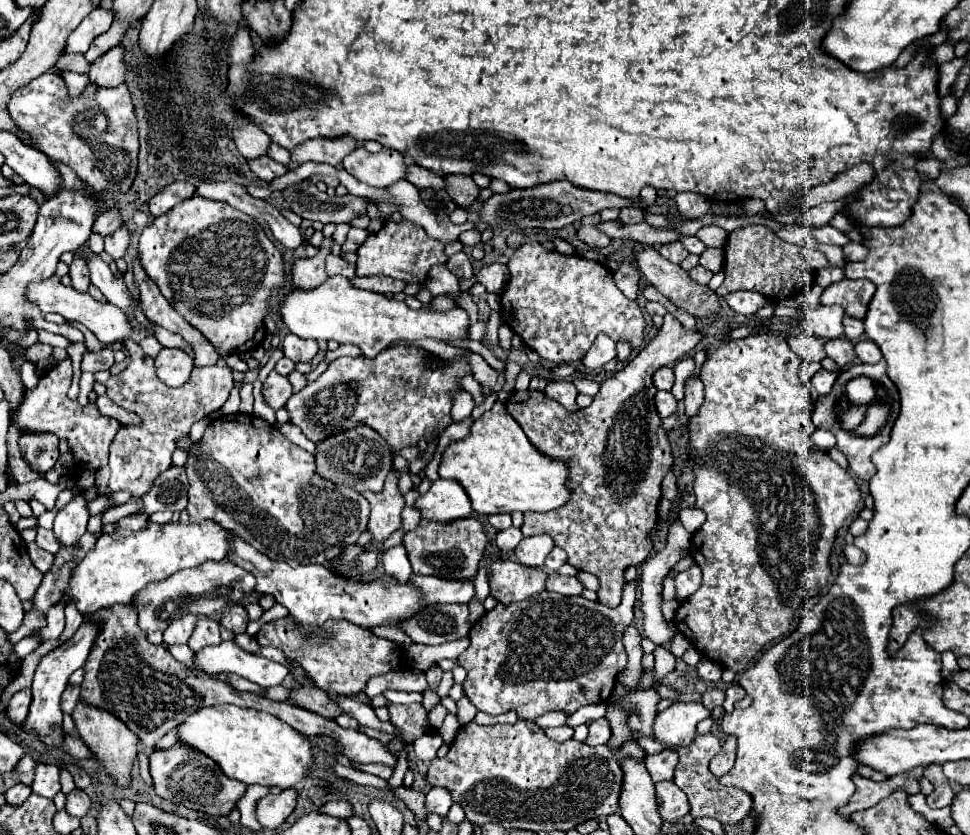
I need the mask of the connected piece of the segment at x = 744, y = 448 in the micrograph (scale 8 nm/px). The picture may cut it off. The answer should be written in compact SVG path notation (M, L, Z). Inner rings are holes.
M757 333L757 335L749 335L745 339L731 339L729 343L723 343L717 351L713 351L707 357L707 361L703 363L699 379L705 385L705 401L703 401L699 413L689 419L691 447L695 447L699 451L699 459L703 459L703 467L699 467L699 471L695 471L693 491L697 497L697 507L707 513L707 521L691 537L689 551L691 551L691 557L695 559L695 563L703 569L703 583L689 599L685 599L679 605L673 623L679 629L679 633L683 633L693 643L693 647L699 649L707 659L731 669L733 673L745 671L767 643L789 635L795 611L799 609L801 601L805 597L815 597L821 591L821 587L827 583L827 577L831 573L829 555L831 555L835 537L837 537L839 529L843 527L843 523L857 513L857 505L861 499L861 491L859 491L855 479L851 477L851 473L843 471L835 461L831 461L831 457L827 453L819 451L811 443L811 435L815 431L815 425L811 419L813 399L811 399L809 387L797 377L799 365L801 365L801 359L787 347L787 339L783 335Z

